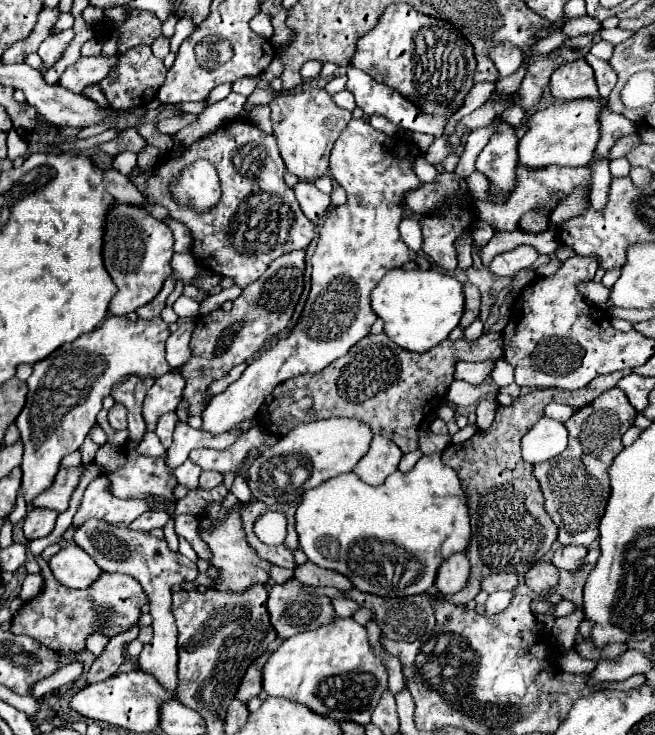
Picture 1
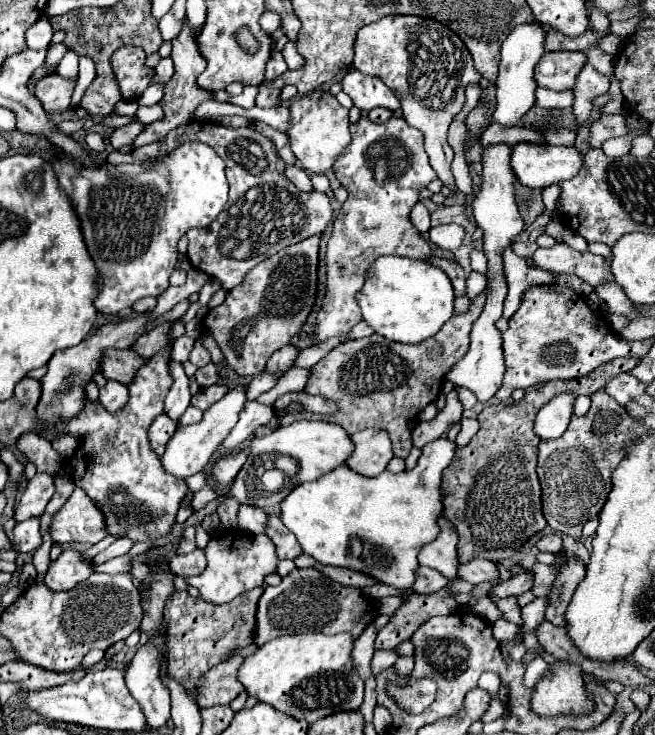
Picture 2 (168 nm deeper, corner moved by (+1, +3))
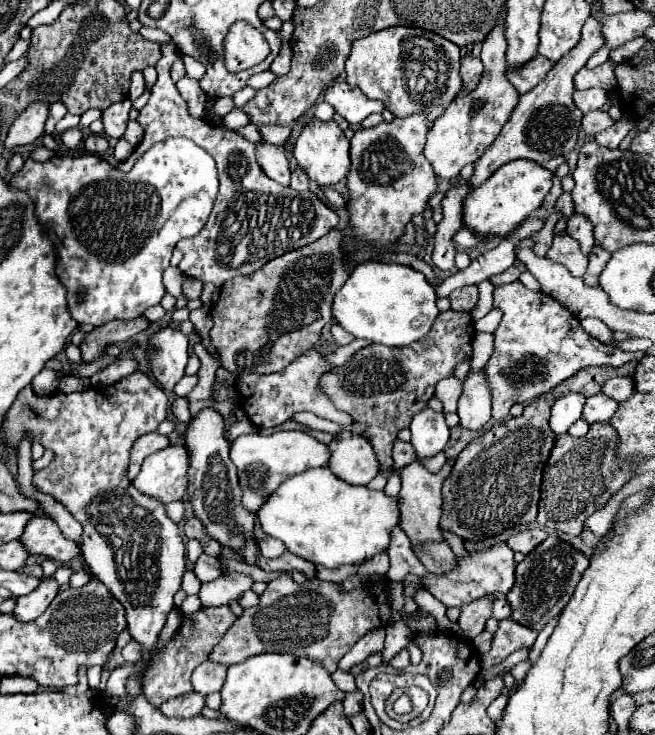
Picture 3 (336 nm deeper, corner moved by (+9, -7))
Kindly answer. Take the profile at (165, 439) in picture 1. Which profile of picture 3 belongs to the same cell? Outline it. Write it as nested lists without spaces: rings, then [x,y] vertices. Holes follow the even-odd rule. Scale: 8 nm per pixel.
[[[153,431],[153,433],[147,433],[143,437],[139,437],[131,449],[131,463],[129,463],[129,479],[135,479],[135,475],[139,473],[141,469],[141,463],[145,461],[147,455],[163,449],[163,447],[169,447],[171,441],[167,435],[161,435],[159,431]]]

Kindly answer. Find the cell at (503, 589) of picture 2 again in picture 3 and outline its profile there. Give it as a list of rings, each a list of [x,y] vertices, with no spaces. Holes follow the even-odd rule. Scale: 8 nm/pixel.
[[[483,597],[475,603],[469,603],[469,605],[461,607],[459,627],[461,627],[465,637],[475,639],[485,629],[485,621],[493,615],[493,603],[495,603],[495,599]]]

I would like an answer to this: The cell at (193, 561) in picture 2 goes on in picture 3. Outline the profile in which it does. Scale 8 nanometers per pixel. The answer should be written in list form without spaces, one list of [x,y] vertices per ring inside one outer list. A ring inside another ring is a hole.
[[[186,571],[182,577],[181,588],[187,595],[198,594],[201,587],[201,581],[196,577],[193,571]]]

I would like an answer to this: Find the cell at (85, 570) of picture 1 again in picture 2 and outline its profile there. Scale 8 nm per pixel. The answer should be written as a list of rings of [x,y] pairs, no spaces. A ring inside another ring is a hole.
[[[67,549],[59,555],[59,559],[51,561],[43,583],[51,591],[69,591],[75,585],[87,581],[91,573],[93,573],[93,561],[83,561],[79,551]]]

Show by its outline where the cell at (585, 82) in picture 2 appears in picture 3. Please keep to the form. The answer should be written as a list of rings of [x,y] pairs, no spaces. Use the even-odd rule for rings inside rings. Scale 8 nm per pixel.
[[[577,89],[573,93],[573,101],[583,113],[601,109],[605,105],[605,99],[607,99],[605,89]]]

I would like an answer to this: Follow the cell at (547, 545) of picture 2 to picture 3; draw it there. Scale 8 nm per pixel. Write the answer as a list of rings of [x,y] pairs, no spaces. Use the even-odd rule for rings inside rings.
[[[537,527],[537,529],[527,529],[527,531],[523,531],[523,533],[515,535],[515,537],[511,537],[507,545],[509,545],[511,551],[515,551],[515,553],[529,555],[529,553],[535,551],[545,539],[547,539],[547,533]]]

